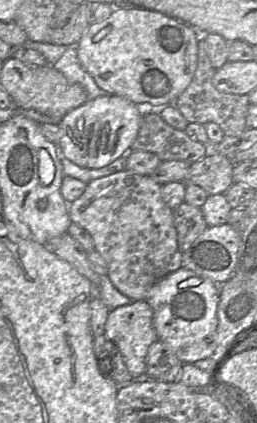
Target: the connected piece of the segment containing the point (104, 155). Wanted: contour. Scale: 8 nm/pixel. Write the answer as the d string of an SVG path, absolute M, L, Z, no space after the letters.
M117 95L99 96L69 111L58 124L62 136L58 148L74 164L102 168L125 155L131 148L143 115L136 104Z

